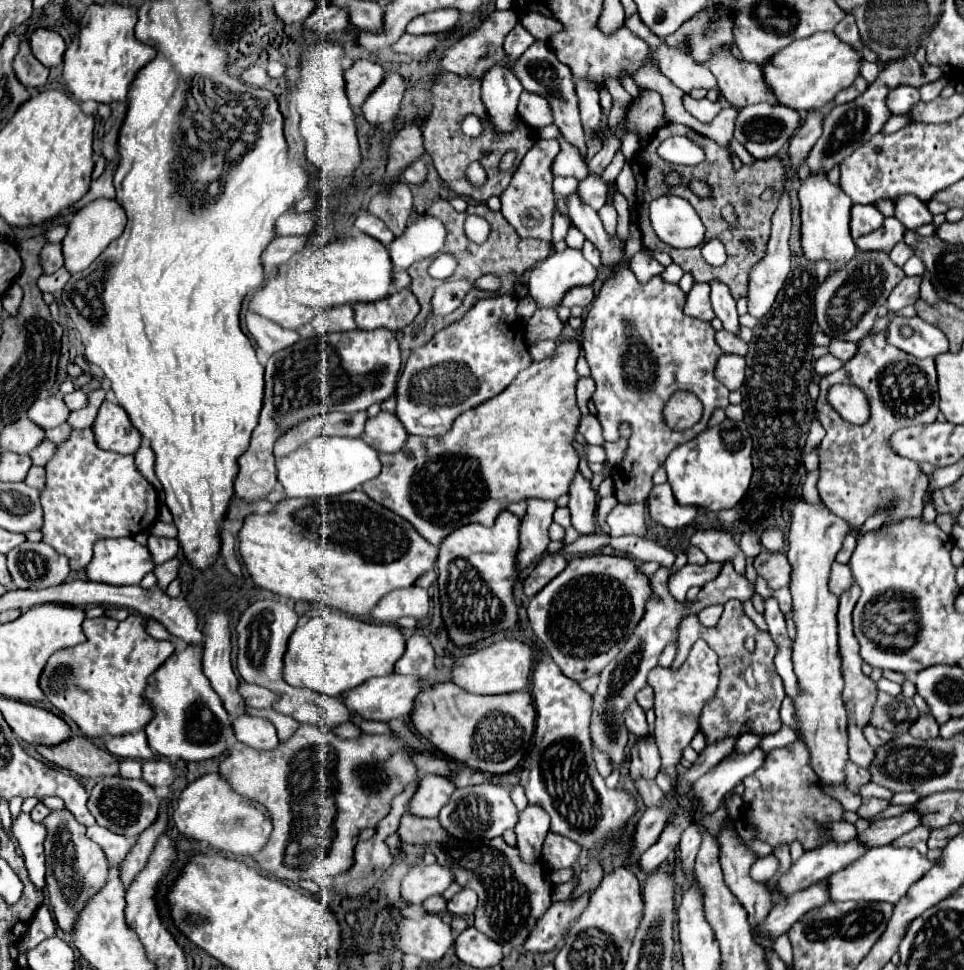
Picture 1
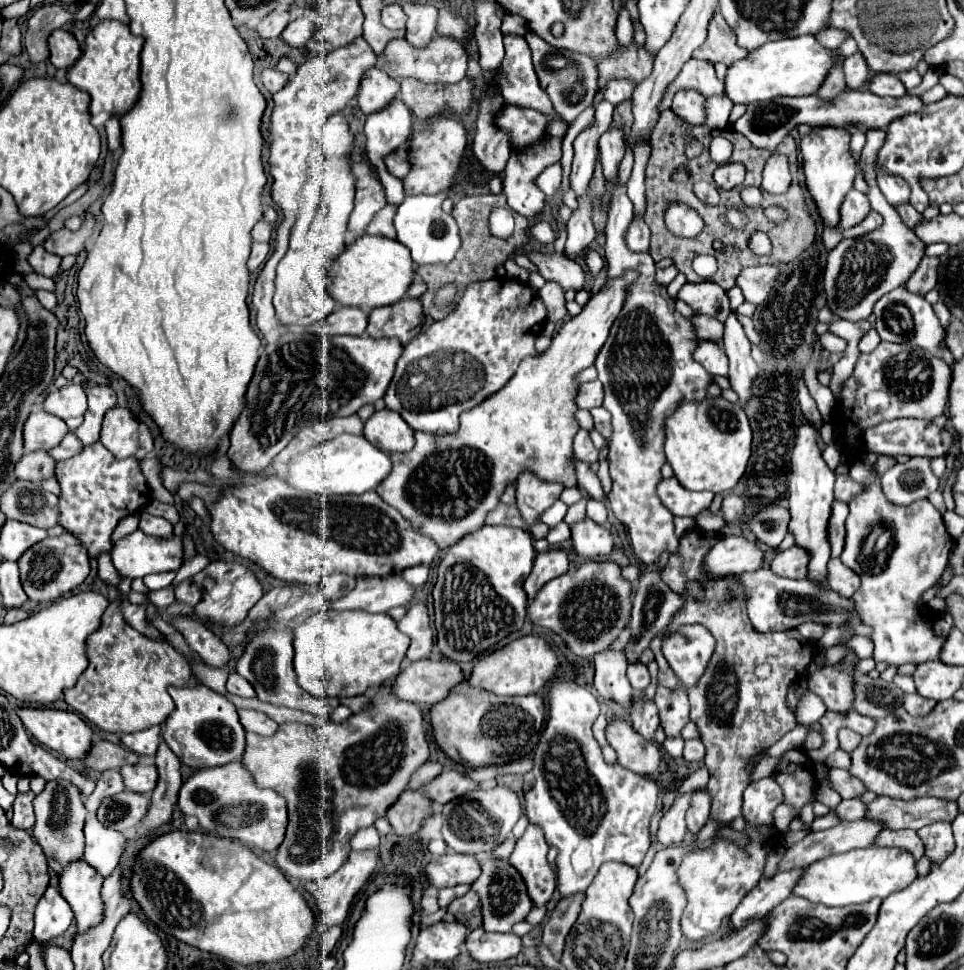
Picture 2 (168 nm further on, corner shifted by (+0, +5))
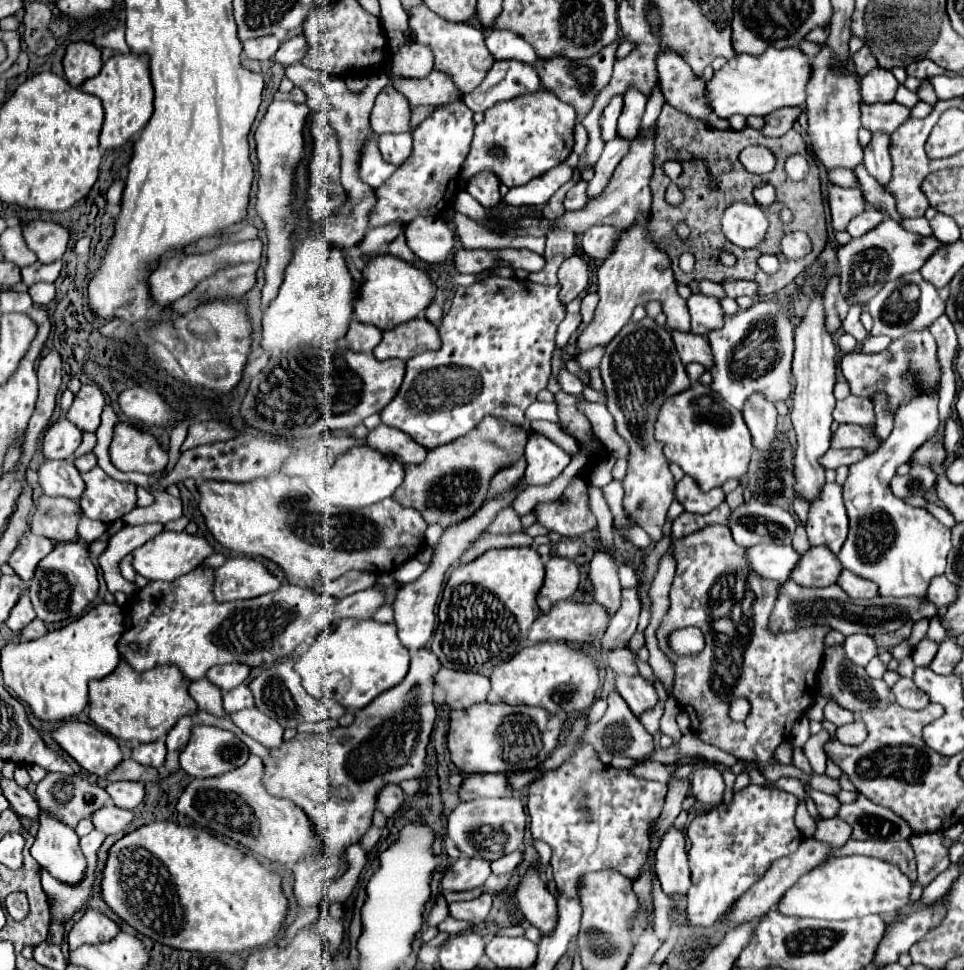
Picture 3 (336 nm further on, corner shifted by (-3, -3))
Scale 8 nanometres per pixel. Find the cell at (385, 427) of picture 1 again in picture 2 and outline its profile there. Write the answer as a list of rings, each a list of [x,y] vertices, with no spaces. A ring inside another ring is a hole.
[[[392,410],[374,412],[364,424],[364,436],[386,454],[408,452],[414,448],[414,432],[402,420],[402,416],[394,414]]]

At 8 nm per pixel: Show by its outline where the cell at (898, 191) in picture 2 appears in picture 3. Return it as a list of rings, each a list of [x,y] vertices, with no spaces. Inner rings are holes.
[[[873,134],[873,140],[865,148],[863,166],[873,178],[877,178],[881,186],[887,186],[891,182],[893,164],[889,156],[889,138],[885,138],[885,134]]]

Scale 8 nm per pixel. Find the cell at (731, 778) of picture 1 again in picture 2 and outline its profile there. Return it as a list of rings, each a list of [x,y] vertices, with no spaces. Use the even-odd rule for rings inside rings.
[[[692,794],[678,798],[674,802],[674,806],[670,806],[670,810],[660,820],[658,842],[662,846],[678,846],[686,840],[686,820],[684,820],[684,816],[686,816],[686,810],[690,806],[690,796]]]

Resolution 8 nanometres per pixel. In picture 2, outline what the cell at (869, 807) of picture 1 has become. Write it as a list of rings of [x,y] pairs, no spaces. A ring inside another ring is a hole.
[[[858,798],[842,800],[842,802],[834,808],[834,814],[838,816],[840,822],[852,822],[852,820],[864,818],[864,812],[866,812],[866,804],[862,804]]]

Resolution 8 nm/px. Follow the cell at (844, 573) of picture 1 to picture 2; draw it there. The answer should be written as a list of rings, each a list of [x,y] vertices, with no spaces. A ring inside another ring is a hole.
[[[830,558],[830,566],[828,566],[828,586],[832,590],[836,590],[838,594],[850,598],[858,590],[858,586],[860,586],[860,578],[840,558]]]

